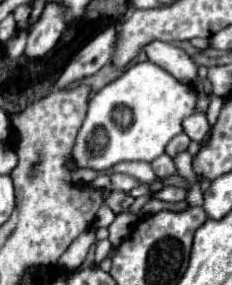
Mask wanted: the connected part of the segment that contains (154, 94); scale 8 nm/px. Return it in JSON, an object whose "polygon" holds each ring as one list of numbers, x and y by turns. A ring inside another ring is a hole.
{"polygon":[[147,60,147,62,139,62,131,66,121,78,107,84,103,90,99,90,91,98,87,116,83,120,83,126,79,128,75,146,71,150,73,164,77,168,105,172,119,162,153,162,165,152,165,146,169,144,169,140,181,132,181,120,195,112,195,100,197,96,189,86,175,80,169,72,165,72,157,64]]}

